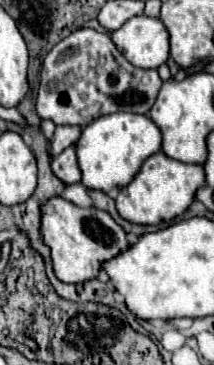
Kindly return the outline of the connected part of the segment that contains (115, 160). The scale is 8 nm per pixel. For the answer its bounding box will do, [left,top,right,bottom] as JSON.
[76,112,162,192]

